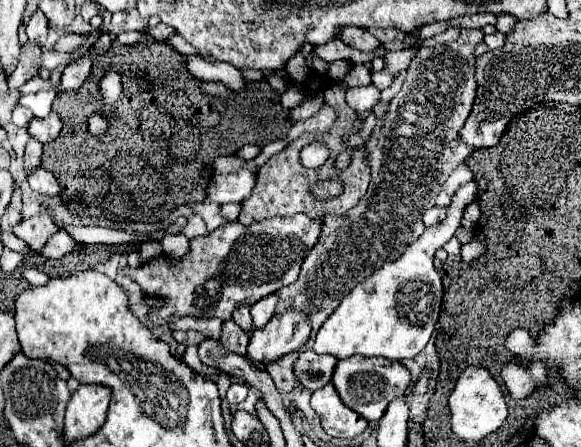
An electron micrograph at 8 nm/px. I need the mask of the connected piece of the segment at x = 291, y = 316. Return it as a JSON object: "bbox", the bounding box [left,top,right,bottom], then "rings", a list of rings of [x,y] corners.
{"bbox":[247,310,311,364],"rings":[[[289,310],[285,314],[275,314],[263,328],[251,332],[251,342],[247,346],[247,360],[257,364],[271,364],[285,354],[299,350],[311,334],[311,322],[305,314]]]}

